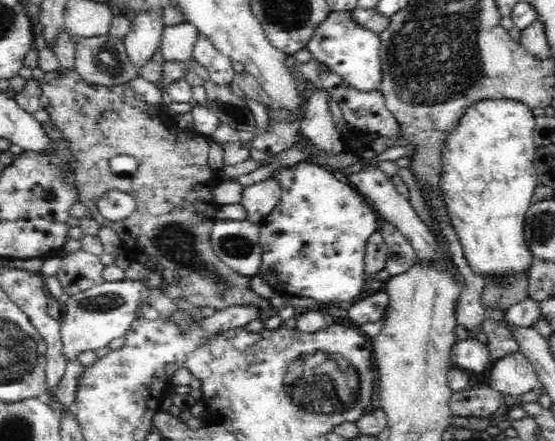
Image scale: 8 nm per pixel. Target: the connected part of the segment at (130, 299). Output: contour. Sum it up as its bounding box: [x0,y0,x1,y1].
[60,280,144,363]

